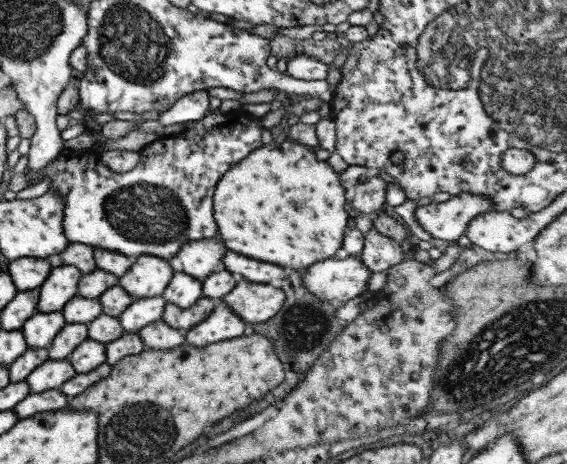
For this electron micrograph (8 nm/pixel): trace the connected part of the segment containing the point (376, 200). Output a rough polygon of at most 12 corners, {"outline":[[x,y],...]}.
{"outline":[[371,173],[350,206],[372,217],[386,210],[386,182]]}

